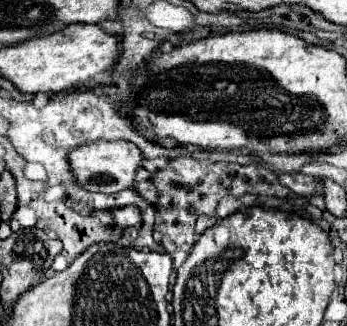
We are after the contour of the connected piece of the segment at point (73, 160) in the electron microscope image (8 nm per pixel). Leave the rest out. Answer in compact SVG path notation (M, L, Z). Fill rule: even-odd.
M84 141L68 153L70 171L78 187L86 191L114 193L128 187L134 187L134 173L142 165L142 153L134 143L128 141Z

